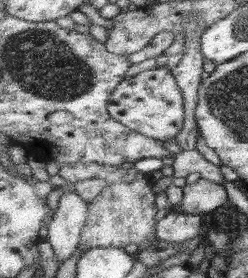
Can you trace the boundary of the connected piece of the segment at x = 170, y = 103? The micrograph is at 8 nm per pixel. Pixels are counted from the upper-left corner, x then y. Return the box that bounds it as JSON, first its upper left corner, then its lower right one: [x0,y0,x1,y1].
[109,68,185,141]

